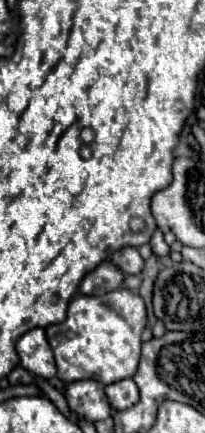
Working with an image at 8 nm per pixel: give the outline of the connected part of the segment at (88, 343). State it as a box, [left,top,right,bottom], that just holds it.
[46,288,144,384]

